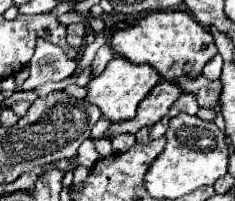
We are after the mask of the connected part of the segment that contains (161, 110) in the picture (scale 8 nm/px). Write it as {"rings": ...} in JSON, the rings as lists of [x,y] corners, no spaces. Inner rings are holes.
{"rings":[[[162,80],[138,106],[138,116],[132,120],[126,120],[124,124],[110,124],[110,128],[104,132],[102,138],[112,138],[118,134],[136,134],[144,126],[152,126],[158,120],[162,120],[170,106],[180,96],[180,88],[170,84],[168,80]]]}

